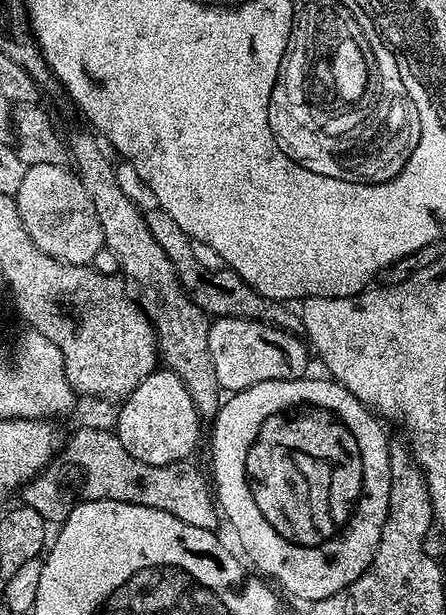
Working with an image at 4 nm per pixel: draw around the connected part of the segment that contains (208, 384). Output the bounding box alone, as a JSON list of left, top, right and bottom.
[66,130,222,421]

